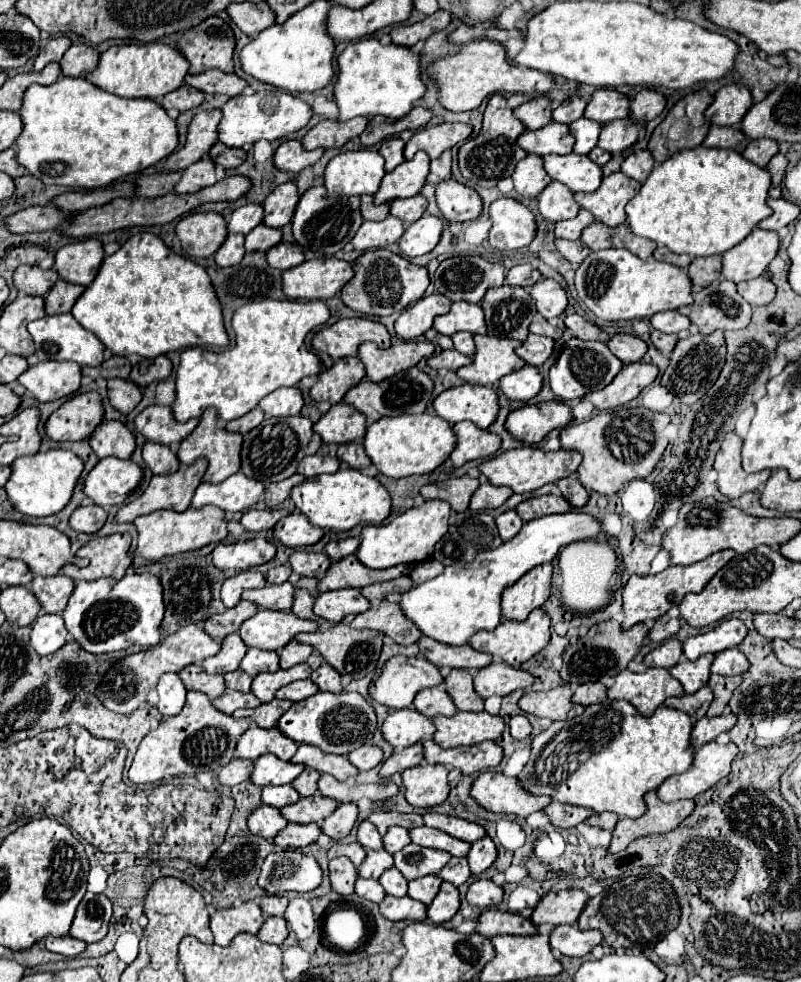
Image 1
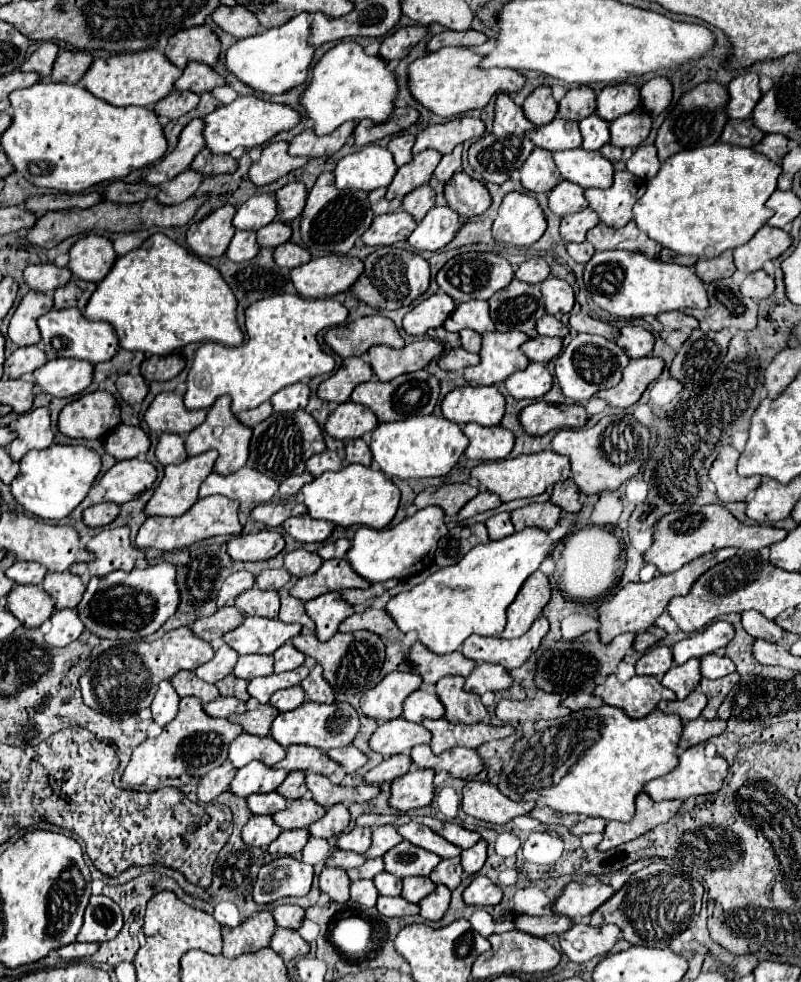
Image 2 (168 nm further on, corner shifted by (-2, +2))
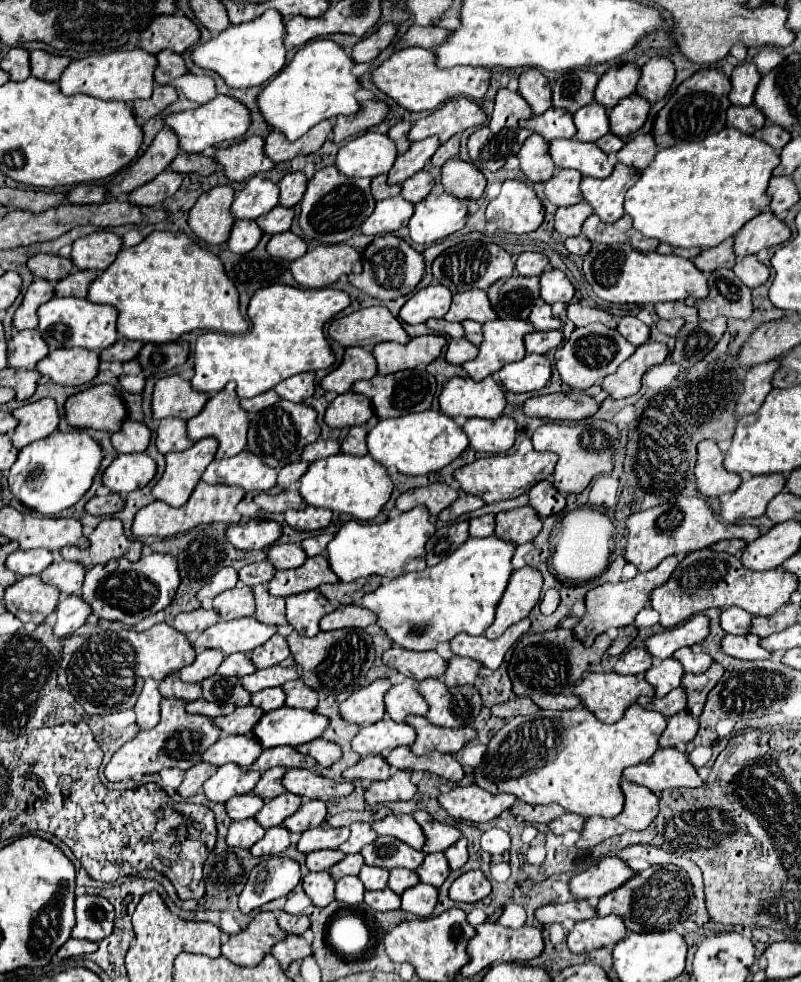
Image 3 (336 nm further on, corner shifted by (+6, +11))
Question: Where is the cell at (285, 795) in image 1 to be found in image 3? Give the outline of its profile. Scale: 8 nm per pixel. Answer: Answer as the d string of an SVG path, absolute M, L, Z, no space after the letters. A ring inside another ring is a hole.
M253 792L243 796L233 796L231 800L227 800L227 814L231 816L231 820L253 818L263 808L263 804L265 800Z

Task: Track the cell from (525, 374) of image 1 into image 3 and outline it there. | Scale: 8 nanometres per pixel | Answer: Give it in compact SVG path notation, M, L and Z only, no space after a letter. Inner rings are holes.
M527 354L523 360L503 366L499 376L509 392L535 392L549 382L551 364L541 354Z

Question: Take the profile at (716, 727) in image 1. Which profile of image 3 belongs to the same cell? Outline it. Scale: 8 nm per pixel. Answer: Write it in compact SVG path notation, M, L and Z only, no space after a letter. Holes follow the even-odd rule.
M683 710L669 718L669 724L667 724L665 732L661 734L659 744L661 746L677 746L681 742L691 742L695 738L697 730L699 730L699 722L687 710Z

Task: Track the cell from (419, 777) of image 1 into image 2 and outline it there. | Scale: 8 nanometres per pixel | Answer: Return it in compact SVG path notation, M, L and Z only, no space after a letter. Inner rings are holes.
M411 769L407 775L391 781L389 805L401 813L429 805L435 793L433 777L435 771L431 769Z

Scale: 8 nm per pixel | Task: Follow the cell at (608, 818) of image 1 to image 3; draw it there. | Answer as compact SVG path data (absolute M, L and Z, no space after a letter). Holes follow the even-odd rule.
M565 812L557 820L549 822L549 828L553 834L563 834L567 830L581 830L583 826L585 826L585 818L579 814L571 814L571 812Z

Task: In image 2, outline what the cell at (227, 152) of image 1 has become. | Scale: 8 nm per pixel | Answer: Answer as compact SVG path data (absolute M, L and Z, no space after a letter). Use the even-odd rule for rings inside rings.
M201 149L191 165L193 171L199 171L201 175L225 175L235 173L237 161L231 155L211 155L209 149Z

